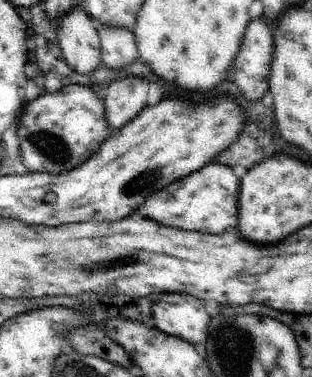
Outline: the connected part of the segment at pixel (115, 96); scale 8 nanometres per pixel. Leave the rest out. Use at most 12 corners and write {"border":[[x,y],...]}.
{"border":[[139,76],[108,87],[105,116],[113,132],[143,108],[149,82]]}

